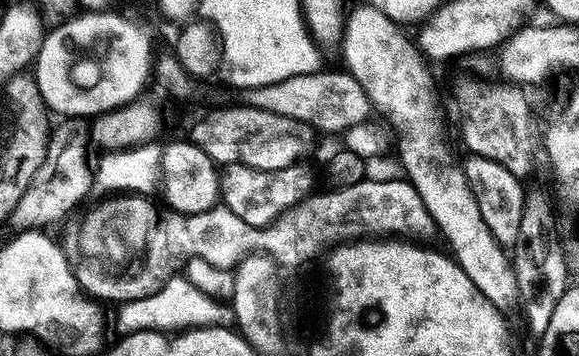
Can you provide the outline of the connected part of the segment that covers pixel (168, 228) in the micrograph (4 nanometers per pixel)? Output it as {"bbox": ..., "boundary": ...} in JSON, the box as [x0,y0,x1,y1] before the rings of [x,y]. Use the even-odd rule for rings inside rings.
{"bbox":[74,211,212,305],"boundary":[[[173,211],[161,214],[151,234],[148,235],[146,248],[142,260],[142,267],[130,275],[112,277],[108,273],[98,271],[99,260],[97,258],[79,258],[74,265],[74,274],[78,285],[81,286],[87,296],[93,297],[102,303],[110,301],[115,305],[123,305],[135,302],[137,299],[146,299],[154,295],[167,285],[171,278],[177,276],[192,258],[207,260],[212,257],[212,247],[208,247],[208,235],[200,237],[200,247],[196,247],[198,235],[194,227],[196,213],[175,213]],[[167,213],[167,214],[166,214]],[[98,262],[98,263],[97,263]]]}

